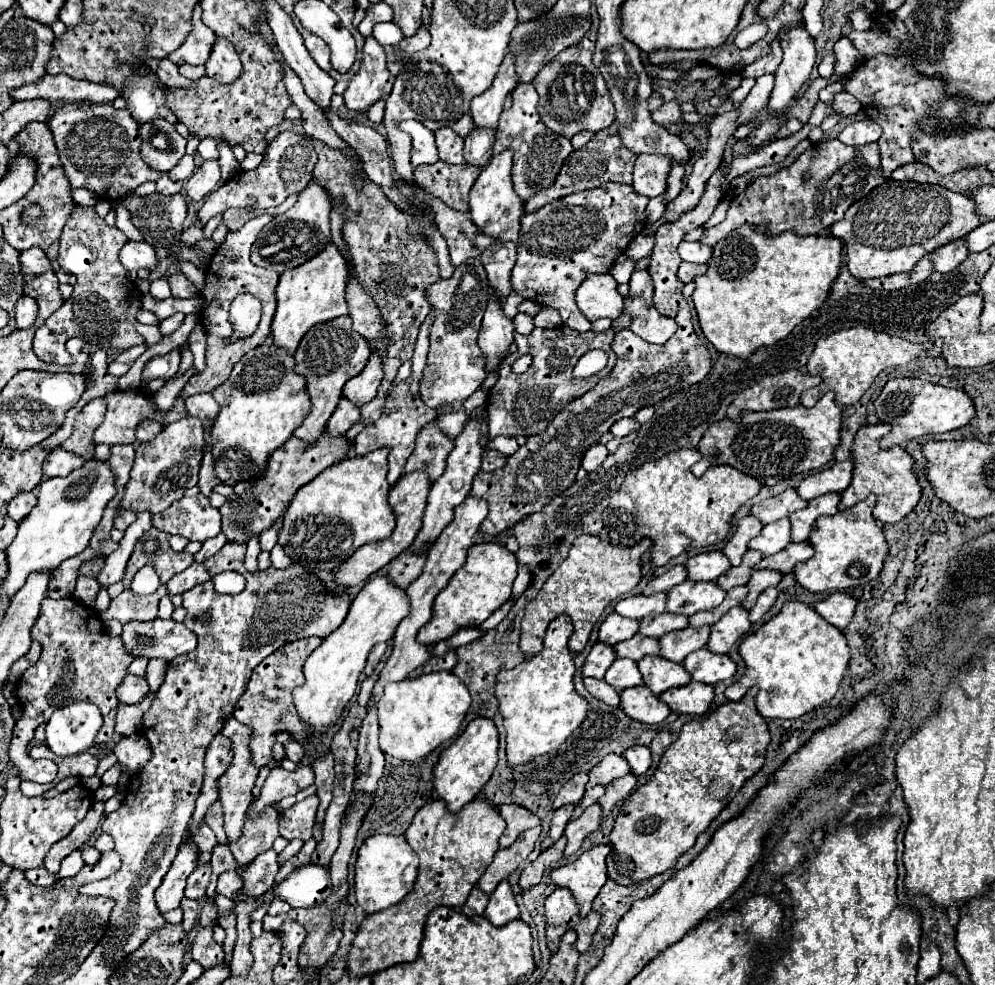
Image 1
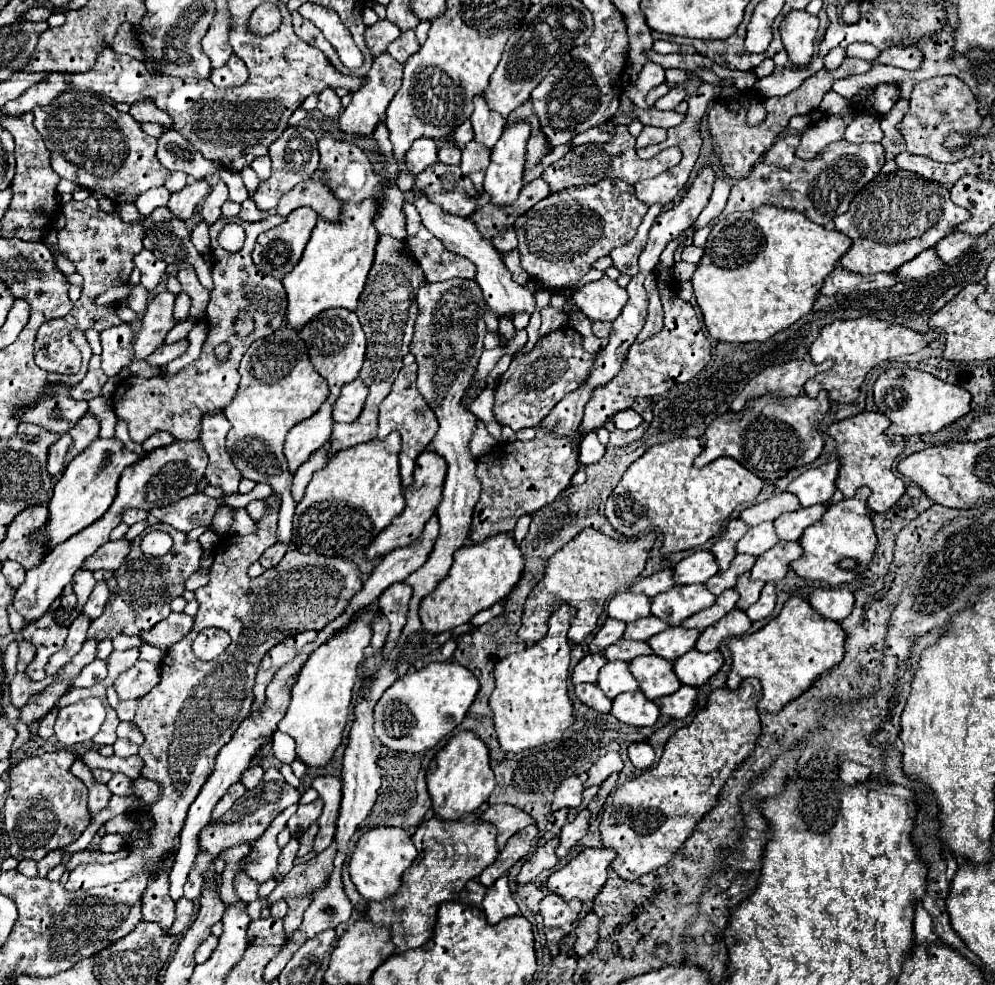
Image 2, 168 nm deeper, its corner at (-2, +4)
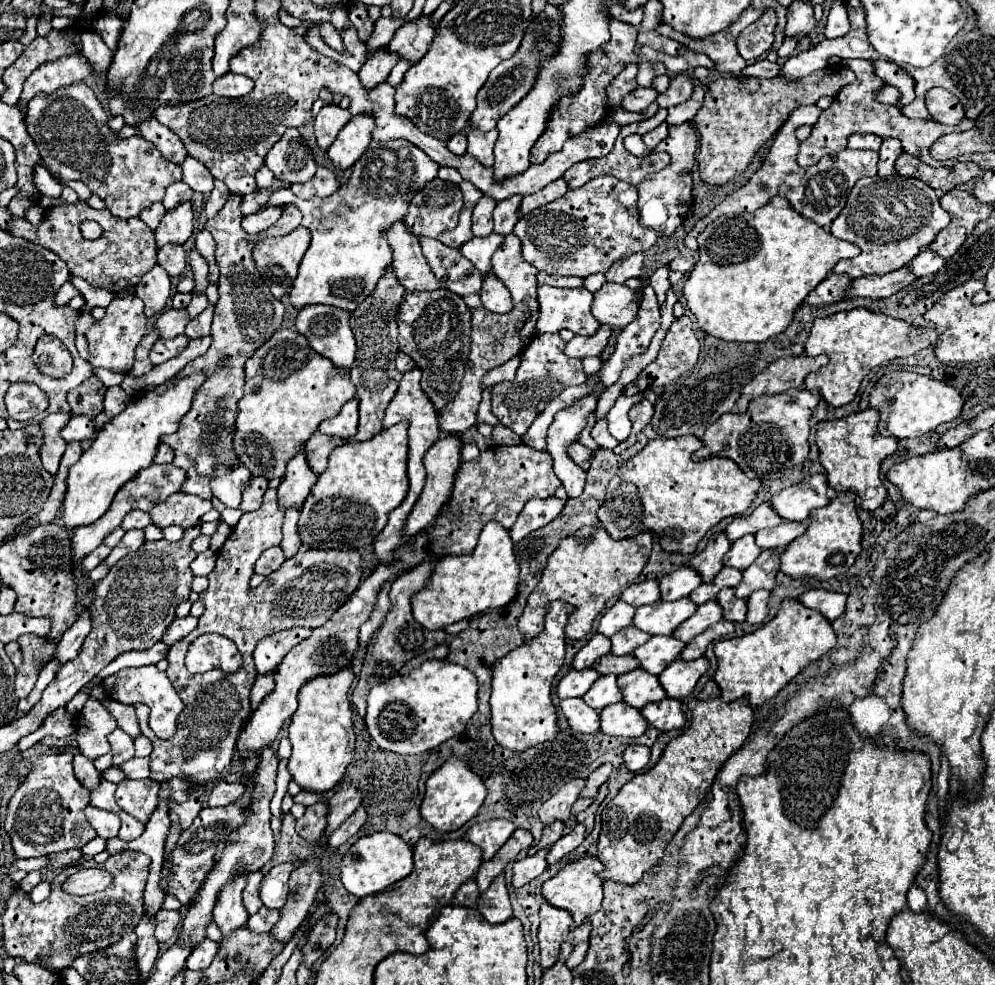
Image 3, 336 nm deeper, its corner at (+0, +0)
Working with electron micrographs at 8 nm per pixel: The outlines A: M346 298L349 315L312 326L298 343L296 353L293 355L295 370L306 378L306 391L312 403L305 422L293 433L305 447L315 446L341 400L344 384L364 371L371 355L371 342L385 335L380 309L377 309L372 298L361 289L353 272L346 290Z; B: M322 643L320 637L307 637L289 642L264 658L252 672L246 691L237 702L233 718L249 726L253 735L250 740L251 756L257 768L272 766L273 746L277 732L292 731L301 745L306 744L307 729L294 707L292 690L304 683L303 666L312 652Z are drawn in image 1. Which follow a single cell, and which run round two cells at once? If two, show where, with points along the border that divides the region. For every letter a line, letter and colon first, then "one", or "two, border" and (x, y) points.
A: two, border (349, 315), (351, 326), (370, 343)
B: one

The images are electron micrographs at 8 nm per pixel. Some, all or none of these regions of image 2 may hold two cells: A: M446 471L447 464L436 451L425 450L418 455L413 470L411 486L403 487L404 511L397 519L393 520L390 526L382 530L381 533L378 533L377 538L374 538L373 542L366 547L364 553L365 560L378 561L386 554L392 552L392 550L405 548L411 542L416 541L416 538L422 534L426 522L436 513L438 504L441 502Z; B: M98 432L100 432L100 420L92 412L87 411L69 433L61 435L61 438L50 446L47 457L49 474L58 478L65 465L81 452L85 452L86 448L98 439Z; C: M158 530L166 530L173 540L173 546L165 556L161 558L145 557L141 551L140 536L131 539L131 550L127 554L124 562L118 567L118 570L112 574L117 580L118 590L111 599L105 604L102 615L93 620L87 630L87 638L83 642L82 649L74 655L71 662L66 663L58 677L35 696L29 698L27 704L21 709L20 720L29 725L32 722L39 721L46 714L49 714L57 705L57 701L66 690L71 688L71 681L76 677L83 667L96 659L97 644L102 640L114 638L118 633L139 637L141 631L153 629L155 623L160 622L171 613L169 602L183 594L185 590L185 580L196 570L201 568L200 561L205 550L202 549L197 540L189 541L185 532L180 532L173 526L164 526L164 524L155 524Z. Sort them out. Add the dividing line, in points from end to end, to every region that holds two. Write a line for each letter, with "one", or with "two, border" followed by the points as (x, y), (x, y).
A: one
B: two, border (69, 433), (70, 444), (64, 459), (65, 464)
C: one

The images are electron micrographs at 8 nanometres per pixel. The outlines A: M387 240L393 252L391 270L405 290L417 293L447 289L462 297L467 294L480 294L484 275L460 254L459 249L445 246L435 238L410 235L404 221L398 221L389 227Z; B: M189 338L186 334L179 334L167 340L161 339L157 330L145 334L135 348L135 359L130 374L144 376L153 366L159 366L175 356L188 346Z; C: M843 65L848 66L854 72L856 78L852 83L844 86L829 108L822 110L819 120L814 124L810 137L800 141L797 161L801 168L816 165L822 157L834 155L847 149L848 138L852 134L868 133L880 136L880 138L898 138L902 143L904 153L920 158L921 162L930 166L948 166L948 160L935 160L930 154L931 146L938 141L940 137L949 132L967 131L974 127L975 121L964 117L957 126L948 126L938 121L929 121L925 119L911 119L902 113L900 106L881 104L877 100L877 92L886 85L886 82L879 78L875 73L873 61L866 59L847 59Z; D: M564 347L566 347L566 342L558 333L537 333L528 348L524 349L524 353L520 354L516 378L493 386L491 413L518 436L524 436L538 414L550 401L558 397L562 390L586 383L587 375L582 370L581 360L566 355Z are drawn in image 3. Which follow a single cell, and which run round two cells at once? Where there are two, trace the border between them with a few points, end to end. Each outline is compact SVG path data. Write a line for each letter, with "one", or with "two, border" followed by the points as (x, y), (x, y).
A: two, border (417, 237), (431, 271), (447, 288)
B: two, border (159, 337), (152, 344), (148, 353), (149, 360), (153, 365)
C: one
D: one

